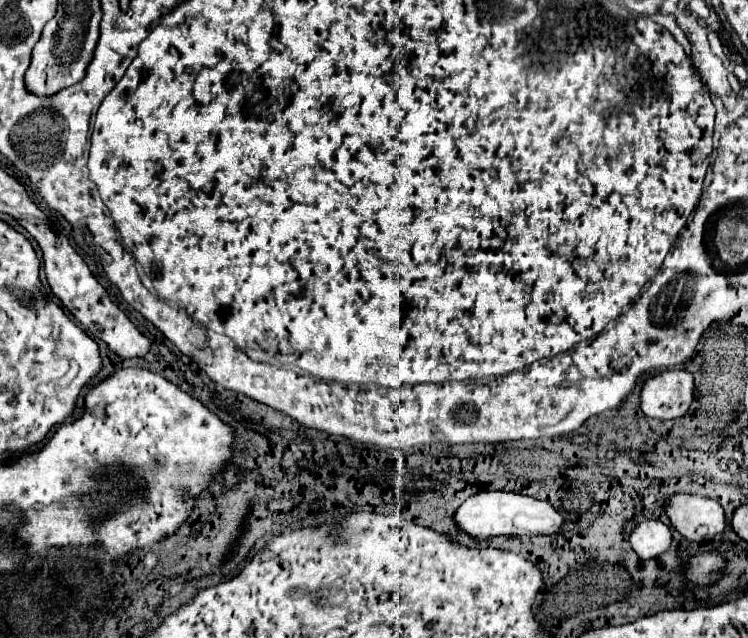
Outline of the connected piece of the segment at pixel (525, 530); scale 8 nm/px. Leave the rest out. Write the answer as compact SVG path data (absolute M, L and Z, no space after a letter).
M485 491L469 497L457 509L455 521L465 533L477 539L493 535L553 535L553 531L561 531L561 525L565 525L565 517L549 501L511 491Z

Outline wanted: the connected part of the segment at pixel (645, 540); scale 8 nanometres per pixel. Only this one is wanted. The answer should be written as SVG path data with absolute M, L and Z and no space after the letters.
M643 521L629 537L631 547L641 559L653 559L671 547L671 529L661 521Z

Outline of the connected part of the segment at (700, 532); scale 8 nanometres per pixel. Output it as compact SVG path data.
M673 495L665 503L665 513L675 529L693 543L713 541L729 527L725 509L715 499L701 495Z

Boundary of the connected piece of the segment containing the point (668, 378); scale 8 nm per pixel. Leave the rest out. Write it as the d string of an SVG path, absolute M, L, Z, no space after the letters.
M683 369L661 371L649 377L641 391L641 409L647 417L677 419L693 401L693 375Z

